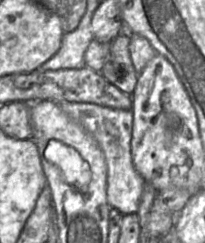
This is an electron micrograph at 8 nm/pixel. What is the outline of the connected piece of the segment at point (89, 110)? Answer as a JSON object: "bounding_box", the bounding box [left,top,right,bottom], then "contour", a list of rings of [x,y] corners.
{"bounding_box":[58,101,146,215],"contour":[[[69,101],[58,103],[70,119],[94,138],[104,154],[107,166],[106,199],[109,206],[123,215],[136,213],[146,182],[135,169],[131,155],[132,111],[113,109],[93,103]]]}

